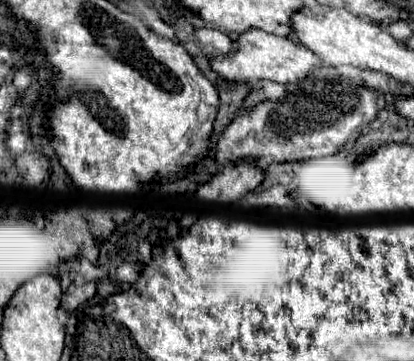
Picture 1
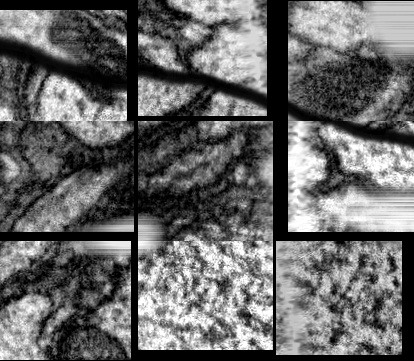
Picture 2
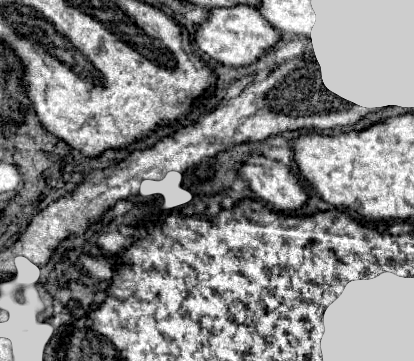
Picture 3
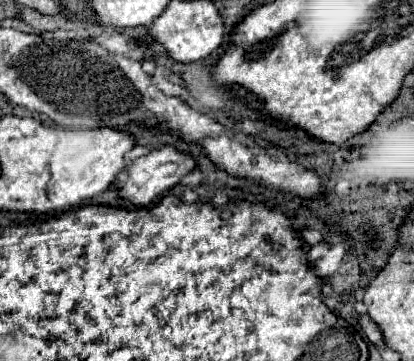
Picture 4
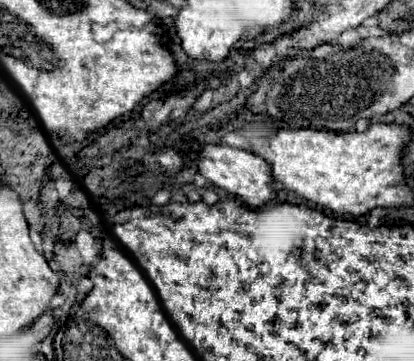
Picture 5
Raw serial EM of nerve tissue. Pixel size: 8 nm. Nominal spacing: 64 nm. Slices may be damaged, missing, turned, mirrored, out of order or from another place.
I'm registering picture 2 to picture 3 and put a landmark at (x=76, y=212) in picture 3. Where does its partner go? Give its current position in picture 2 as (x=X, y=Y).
(x=74, y=198)

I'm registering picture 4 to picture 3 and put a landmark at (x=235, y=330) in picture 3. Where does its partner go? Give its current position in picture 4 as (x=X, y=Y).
(x=178, y=330)

